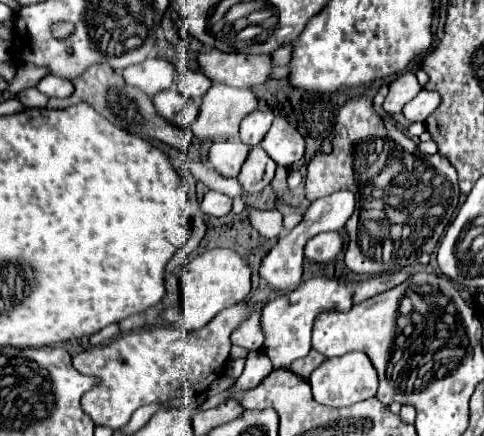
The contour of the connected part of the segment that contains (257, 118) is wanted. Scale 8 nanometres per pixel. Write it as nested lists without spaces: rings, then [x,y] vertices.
[[[261,110],[251,112],[241,122],[241,140],[245,144],[249,144],[249,146],[259,144],[265,138],[265,134],[269,132],[271,122],[273,122],[273,114],[271,112],[261,112]]]

